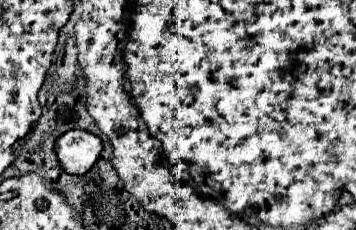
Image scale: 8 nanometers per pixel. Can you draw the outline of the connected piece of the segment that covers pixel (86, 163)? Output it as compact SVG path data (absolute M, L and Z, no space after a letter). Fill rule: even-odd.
M67 131L55 141L55 155L63 171L71 175L87 173L101 153L101 139L87 131Z

